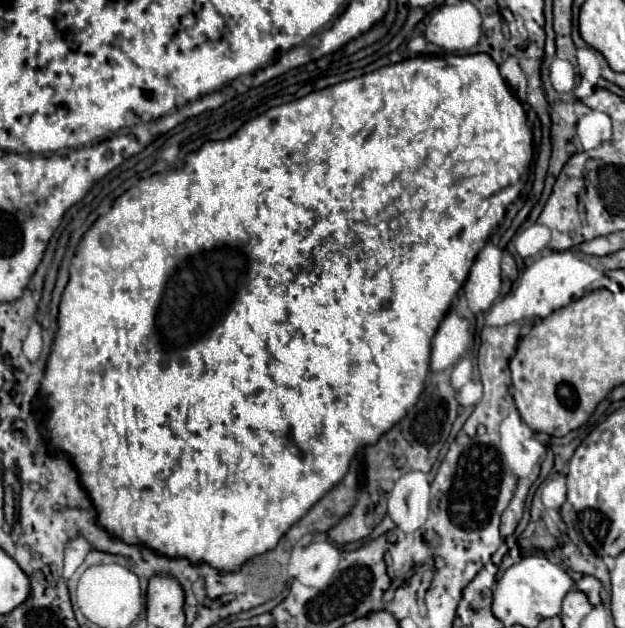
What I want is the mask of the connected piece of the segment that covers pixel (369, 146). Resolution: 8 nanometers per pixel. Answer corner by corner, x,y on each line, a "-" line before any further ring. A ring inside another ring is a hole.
445,53
441,57
419,55
413,59
405,59
401,63
381,67
373,73
349,81
341,81
333,87
313,91
297,101
271,107
263,115
241,125
237,133
233,133
231,137
221,141
207,141
197,151
191,151
185,157
185,165
181,169
153,173
151,177
133,183
121,197
115,199
109,213
101,215
79,241
79,247
69,267
69,283
65,285
59,303
55,341
41,379
41,393
45,397
43,401
45,437
49,443
49,451
51,455
63,453
71,461
75,471
79,471
81,489
87,493
87,497
91,497
91,501
95,501
95,509
99,509
97,525
103,525
107,533
115,533
115,537
119,537
121,541
139,541
139,545
147,545
147,549
155,549
155,553
167,553
167,557
187,557
187,561
207,561
207,565
219,569
219,573
235,573
235,569
239,569
243,561
249,561
259,553
267,553
275,549
283,533
287,533
287,529
295,525
295,521
299,521
303,513
307,513
307,509
315,505
315,501
319,501
335,485
339,485
357,449
365,445
375,445
375,441
379,441
379,437
383,437
383,433
387,433
387,429
391,429
395,421
401,421
407,415
407,411
417,403
429,373
431,339
441,319
451,309
453,297
465,283
477,253
483,249
487,237
503,219
509,203
521,193
523,181
527,181
529,177
531,157
533,157
533,133
531,127
527,125
525,109
515,97
515,93
509,89
505,79
501,77
497,63
485,53
475,53
475,55

